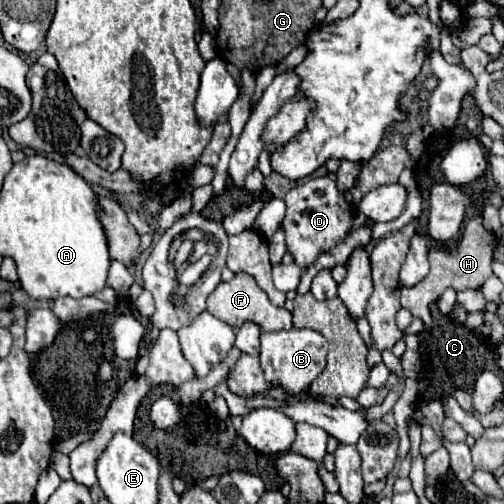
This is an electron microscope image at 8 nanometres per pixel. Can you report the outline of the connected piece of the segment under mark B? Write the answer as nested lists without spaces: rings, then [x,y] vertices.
[[[291,328],[289,332],[263,332],[259,358],[267,382],[271,382],[273,386],[281,386],[287,392],[301,392],[323,372],[327,358],[327,340],[315,330]]]

